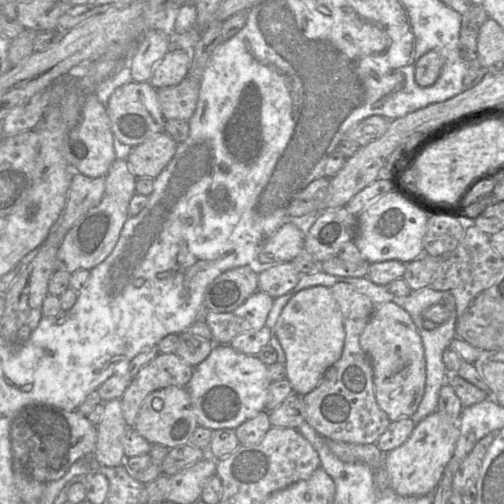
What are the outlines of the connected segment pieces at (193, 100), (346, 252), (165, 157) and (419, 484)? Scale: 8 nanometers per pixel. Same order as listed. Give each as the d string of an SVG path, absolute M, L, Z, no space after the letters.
M186 76L177 86L158 89L164 118L190 120L197 108L200 85L201 80Z
M350 241L334 255L321 262L321 271L333 276L363 278L368 276L370 265L355 242Z
M162 132L128 149L126 160L137 179L155 179L173 159L177 149L178 144L166 132Z
M436 410L415 425L401 446L385 453L383 465L389 476L389 487L394 492L400 496L422 496L435 490L454 455L460 436L459 419Z

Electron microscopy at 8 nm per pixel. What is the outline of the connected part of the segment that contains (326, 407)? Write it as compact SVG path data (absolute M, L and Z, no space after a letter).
M339 282L330 288L341 310L345 341L340 359L324 374L317 388L302 396L306 422L321 436L351 444L376 444L391 421L378 406L375 397L373 368L360 346L360 336L368 324L376 305L354 286Z

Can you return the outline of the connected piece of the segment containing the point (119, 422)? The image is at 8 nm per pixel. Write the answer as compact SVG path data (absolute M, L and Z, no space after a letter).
M113 399L103 403L104 413L101 421L96 426L97 442L93 454L100 465L113 467L124 464L122 437L127 429L123 416L120 399Z

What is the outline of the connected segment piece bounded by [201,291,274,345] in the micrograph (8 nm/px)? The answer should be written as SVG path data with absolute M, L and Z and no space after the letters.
M257 291L230 313L205 311L201 317L212 332L214 345L230 345L236 336L266 326L273 303L274 298Z

